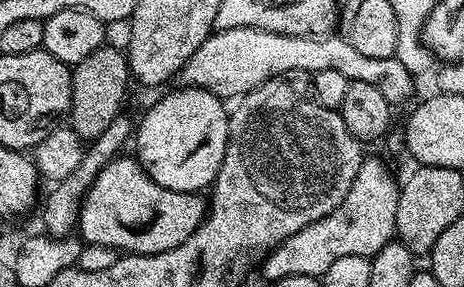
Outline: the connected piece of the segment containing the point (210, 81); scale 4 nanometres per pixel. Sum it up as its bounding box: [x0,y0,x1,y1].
[180,25,415,103]

